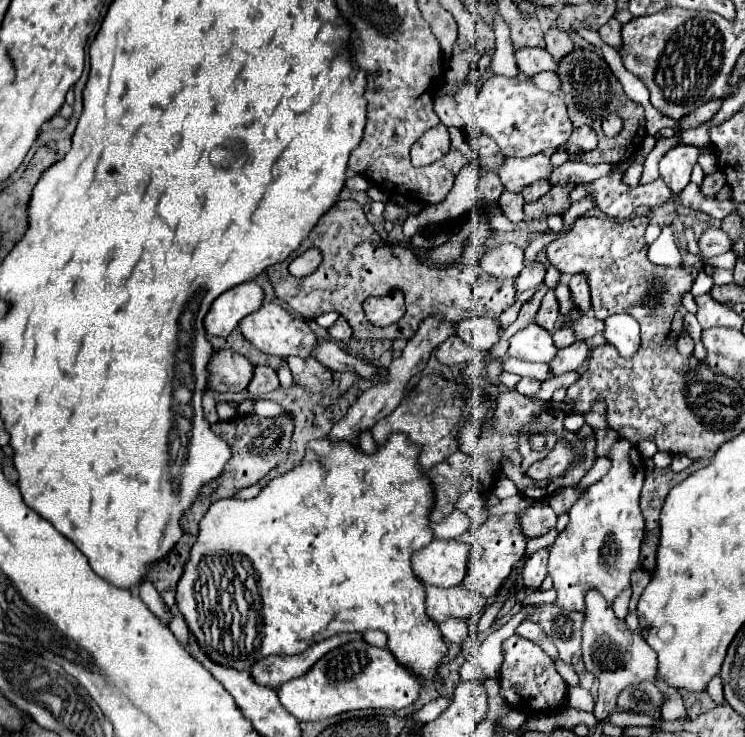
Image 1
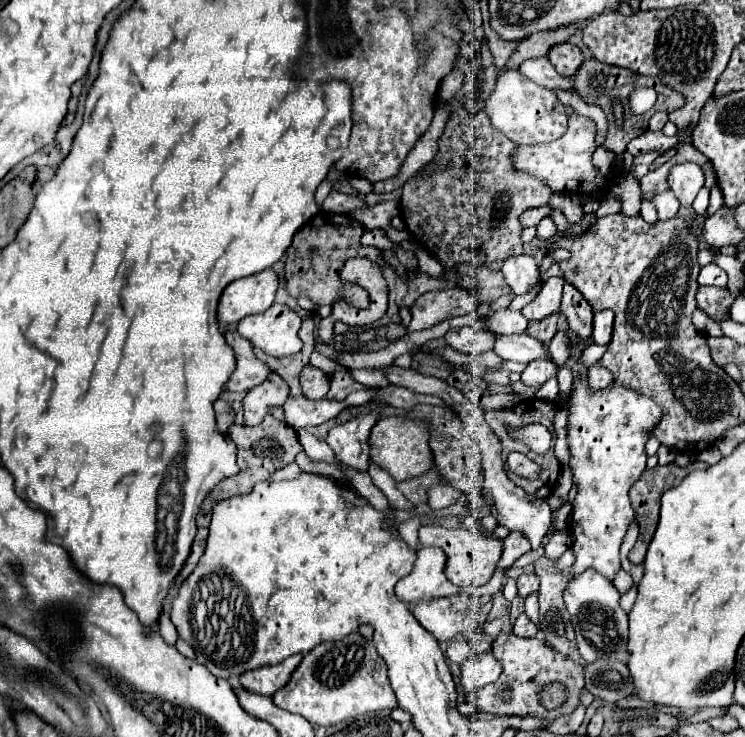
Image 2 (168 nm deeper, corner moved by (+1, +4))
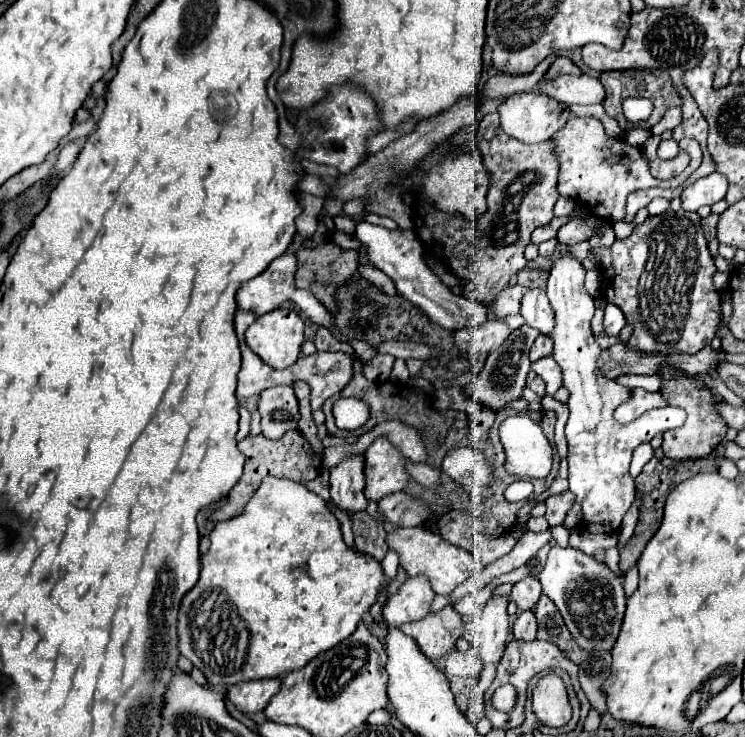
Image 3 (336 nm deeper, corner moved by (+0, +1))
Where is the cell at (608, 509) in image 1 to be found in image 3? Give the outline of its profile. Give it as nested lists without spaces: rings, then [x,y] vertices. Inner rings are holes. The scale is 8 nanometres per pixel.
[[[560,257],[548,277],[546,295],[554,309],[554,353],[552,357],[562,369],[564,387],[570,391],[568,409],[570,417],[566,423],[568,439],[568,483],[576,501],[582,505],[582,529],[588,533],[612,533],[618,531],[624,513],[630,509],[636,491],[634,481],[628,473],[632,453],[638,445],[648,443],[654,435],[668,429],[676,429],[684,423],[686,413],[678,407],[656,407],[642,413],[636,421],[618,423],[614,411],[620,403],[630,399],[632,389],[616,383],[614,379],[602,377],[596,361],[602,353],[594,341],[590,319],[594,315],[594,299],[582,289],[584,267],[574,257]]]

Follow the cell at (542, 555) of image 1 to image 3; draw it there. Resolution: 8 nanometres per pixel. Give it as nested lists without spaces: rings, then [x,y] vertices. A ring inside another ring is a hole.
[[[526,577],[526,579],[522,579],[514,585],[514,589],[510,593],[510,599],[516,601],[520,611],[528,611],[538,603],[540,593],[542,593],[540,581],[536,577]]]

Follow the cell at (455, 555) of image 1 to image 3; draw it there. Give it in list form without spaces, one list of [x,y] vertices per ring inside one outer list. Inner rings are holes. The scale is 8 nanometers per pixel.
[[[416,575],[402,583],[398,593],[384,607],[384,619],[388,625],[400,627],[406,621],[424,619],[430,613],[434,601],[434,591],[428,583],[428,577]]]

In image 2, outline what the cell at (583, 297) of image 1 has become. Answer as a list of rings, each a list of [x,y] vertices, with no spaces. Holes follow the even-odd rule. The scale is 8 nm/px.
[[[565,284],[563,288],[563,302],[561,312],[567,318],[569,330],[579,338],[591,338],[593,328],[593,308],[583,300],[583,294],[577,292],[573,284]]]

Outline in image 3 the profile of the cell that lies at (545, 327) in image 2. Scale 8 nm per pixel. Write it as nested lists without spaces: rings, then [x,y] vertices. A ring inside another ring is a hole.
[[[540,333],[540,335],[536,337],[536,341],[534,341],[534,345],[532,345],[530,359],[540,359],[540,357],[550,355],[550,353],[552,353],[552,347],[554,347],[552,339],[550,339],[548,335],[542,335],[542,333]]]

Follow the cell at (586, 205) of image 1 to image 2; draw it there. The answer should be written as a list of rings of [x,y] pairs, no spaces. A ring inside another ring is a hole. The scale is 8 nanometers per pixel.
[[[598,146],[592,156],[595,167],[598,167],[597,170],[602,174],[610,171],[615,157],[613,152],[606,150],[603,146]]]

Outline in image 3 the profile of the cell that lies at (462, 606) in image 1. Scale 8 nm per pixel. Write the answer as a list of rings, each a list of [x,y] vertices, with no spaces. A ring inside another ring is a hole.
[[[448,605],[420,621],[404,623],[400,625],[400,629],[416,639],[424,655],[436,661],[438,657],[444,657],[448,651],[454,649],[456,641],[464,633],[464,621],[462,615],[452,605]]]

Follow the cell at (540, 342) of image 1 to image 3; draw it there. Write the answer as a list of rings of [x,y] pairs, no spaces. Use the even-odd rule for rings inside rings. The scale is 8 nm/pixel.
[[[358,223],[356,227],[356,239],[368,249],[368,259],[374,267],[378,267],[380,271],[384,271],[396,285],[398,295],[402,295],[404,299],[408,299],[410,303],[418,305],[436,325],[448,329],[448,331],[456,331],[462,327],[478,327],[484,321],[488,321],[488,309],[476,301],[468,301],[462,295],[454,295],[446,285],[442,285],[442,281],[426,267],[426,263],[422,261],[422,243],[416,237],[416,233],[412,229],[398,229],[398,231],[390,231],[386,227],[380,225],[372,225],[372,223]]]

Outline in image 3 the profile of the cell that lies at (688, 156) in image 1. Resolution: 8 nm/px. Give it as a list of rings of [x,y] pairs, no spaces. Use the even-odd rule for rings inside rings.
[[[710,173],[706,177],[696,179],[692,185],[688,185],[680,199],[684,211],[698,211],[702,205],[714,205],[716,201],[724,199],[728,189],[728,181],[724,181],[724,175]]]

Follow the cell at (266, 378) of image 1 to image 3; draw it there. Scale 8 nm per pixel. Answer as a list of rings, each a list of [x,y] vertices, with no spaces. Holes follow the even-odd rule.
[[[278,385],[260,393],[258,411],[262,415],[262,435],[280,439],[286,431],[298,429],[298,401],[292,385]]]

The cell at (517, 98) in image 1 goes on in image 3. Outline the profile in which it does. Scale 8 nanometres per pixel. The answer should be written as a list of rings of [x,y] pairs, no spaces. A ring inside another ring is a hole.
[[[530,91],[530,93],[516,93],[506,97],[498,107],[498,115],[506,135],[512,135],[522,143],[542,143],[548,141],[556,131],[560,131],[566,125],[570,111],[566,105],[556,103],[556,99]]]

